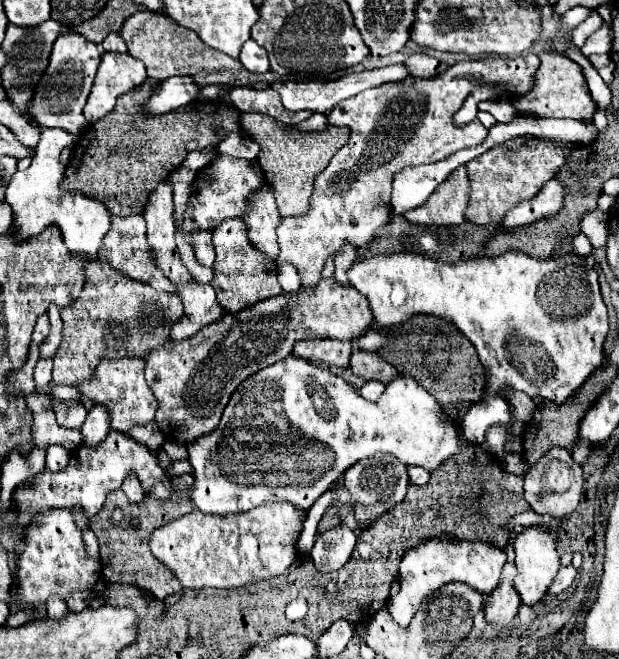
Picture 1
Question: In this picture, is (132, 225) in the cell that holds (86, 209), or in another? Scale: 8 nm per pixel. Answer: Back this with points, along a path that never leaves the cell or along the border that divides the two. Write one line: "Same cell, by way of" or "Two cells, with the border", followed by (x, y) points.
Two cells, with the border (97, 259), (97, 257), (99, 257), (99, 251), (103, 247), (104, 238), (111, 229), (111, 216)

